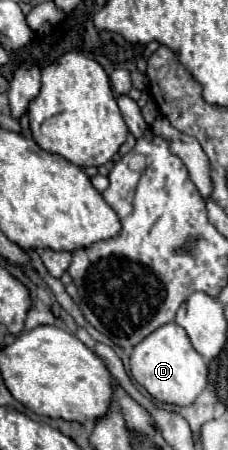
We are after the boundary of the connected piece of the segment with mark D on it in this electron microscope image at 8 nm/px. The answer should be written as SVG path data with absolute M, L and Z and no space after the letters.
M167 323L165 327L159 327L153 331L153 335L145 337L131 353L131 375L133 379L143 385L149 395L161 403L169 405L193 405L199 393L207 385L207 363L203 361L197 351L193 351L193 345L189 343L189 337L177 323Z

